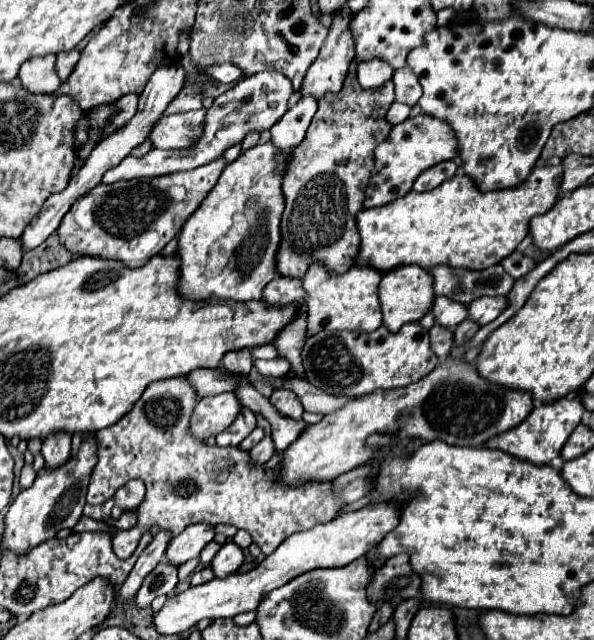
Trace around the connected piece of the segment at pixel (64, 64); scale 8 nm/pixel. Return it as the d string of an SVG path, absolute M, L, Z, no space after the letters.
M78 49L58 53L58 57L56 57L56 69L58 69L58 77L60 77L60 81L66 81L66 77L72 73L74 65L78 63L78 59L80 59Z

